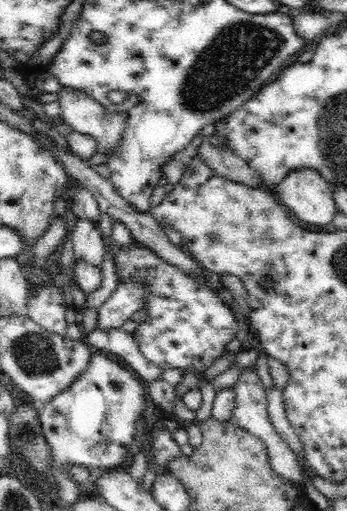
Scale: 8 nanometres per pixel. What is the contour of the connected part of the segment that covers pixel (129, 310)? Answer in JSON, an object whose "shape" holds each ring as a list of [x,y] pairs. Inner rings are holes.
{"shape":[[[120,283],[112,297],[97,308],[96,328],[98,330],[116,330],[129,316],[140,310],[143,305],[144,291],[138,283]]]}

